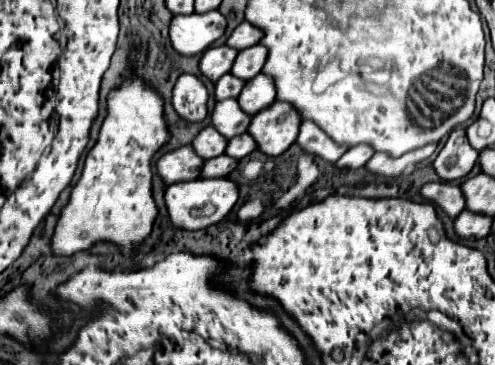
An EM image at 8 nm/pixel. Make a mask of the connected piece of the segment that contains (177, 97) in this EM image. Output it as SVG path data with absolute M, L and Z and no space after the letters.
M182 74L174 86L172 104L188 122L202 122L208 114L208 88L194 74Z

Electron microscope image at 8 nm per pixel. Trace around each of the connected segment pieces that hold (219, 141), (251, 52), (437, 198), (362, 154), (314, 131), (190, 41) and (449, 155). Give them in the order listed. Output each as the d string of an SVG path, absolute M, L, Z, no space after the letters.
M208 126L194 138L192 146L204 160L210 160L210 158L216 158L216 156L224 154L224 148L228 146L228 140L224 136L220 136L220 132L216 132L216 128Z
M262 44L250 46L238 54L238 58L232 66L232 74L242 80L250 80L262 72L266 58L268 58L268 48L264 48Z
M430 182L422 188L422 196L434 204L438 204L450 218L456 218L464 206L464 194L458 184L450 182Z
M358 144L358 146L352 146L338 162L336 166L338 168L362 168L370 158L372 158L372 148L368 148L368 144Z
M304 120L300 126L300 134L298 134L298 144L304 152L314 154L324 158L326 162L336 162L348 148L336 144L334 140L328 140L328 134L322 128L316 128L316 124L312 124L310 120Z
M218 10L174 16L170 24L170 40L180 54L194 56L210 48L212 42L216 42L218 38L222 38L226 26L226 18Z
M456 128L446 146L440 150L438 158L434 160L434 168L442 180L458 180L464 178L476 164L478 150L468 144L466 130Z

